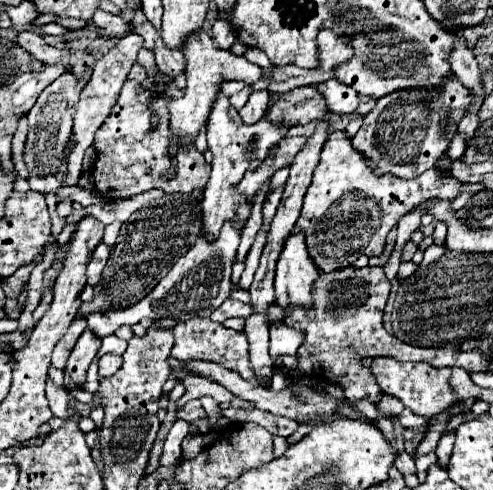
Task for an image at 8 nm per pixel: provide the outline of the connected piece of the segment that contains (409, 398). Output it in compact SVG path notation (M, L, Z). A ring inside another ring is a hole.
M381 356L381 358L373 358L371 372L375 374L377 384L383 388L385 394L397 396L411 412L421 414L423 418L433 418L461 400L449 384L451 380L451 368L449 367L433 368L425 362L399 362L399 360Z

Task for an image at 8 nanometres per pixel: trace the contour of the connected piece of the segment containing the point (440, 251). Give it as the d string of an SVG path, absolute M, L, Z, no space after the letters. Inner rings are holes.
M432 244L424 251L424 257L419 268L426 268L437 261L445 252L443 245Z

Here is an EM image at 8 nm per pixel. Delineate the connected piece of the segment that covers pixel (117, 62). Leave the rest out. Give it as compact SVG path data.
M129 34L125 38L121 38L117 42L115 48L111 48L93 68L93 76L89 80L89 84L85 86L85 90L81 92L81 100L77 106L77 114L75 114L75 124L73 124L73 136L75 136L75 148L69 154L69 172L67 172L67 186L77 186L79 182L79 174L81 174L81 162L83 162L83 154L85 150L93 144L95 132L101 128L101 124L105 122L105 118L111 114L115 102L117 102L117 94L121 92L123 82L127 80L127 74L131 72L131 68L135 66L135 58L137 52L143 48L143 38L139 34Z

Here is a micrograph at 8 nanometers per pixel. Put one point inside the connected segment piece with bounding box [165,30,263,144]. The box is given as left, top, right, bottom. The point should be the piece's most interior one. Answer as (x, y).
(206, 66)

